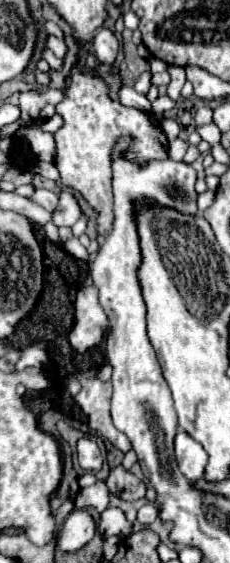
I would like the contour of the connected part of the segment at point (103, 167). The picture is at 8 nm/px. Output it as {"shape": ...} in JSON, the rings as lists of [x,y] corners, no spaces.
{"shape":[[[81,68],[71,70],[65,100],[57,104],[57,112],[65,120],[65,124],[55,132],[55,164],[59,168],[61,182],[85,196],[85,200],[97,210],[99,234],[107,234],[107,230],[111,230],[111,142],[123,134],[133,136],[129,158],[147,162],[151,158],[167,158],[167,138],[149,114],[125,108],[117,100],[111,100],[107,96],[105,82]]]}

